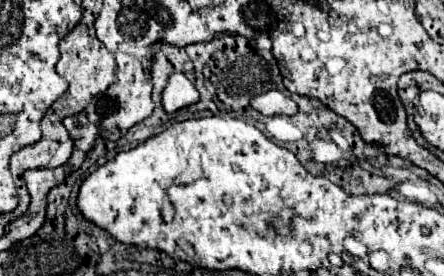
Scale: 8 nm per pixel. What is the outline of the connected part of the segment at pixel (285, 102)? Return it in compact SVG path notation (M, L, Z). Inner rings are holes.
M268 90L264 94L258 94L250 100L250 106L254 110L258 110L260 114L264 116L276 116L276 114L286 114L286 116L292 116L296 114L296 102L282 94L280 90Z

